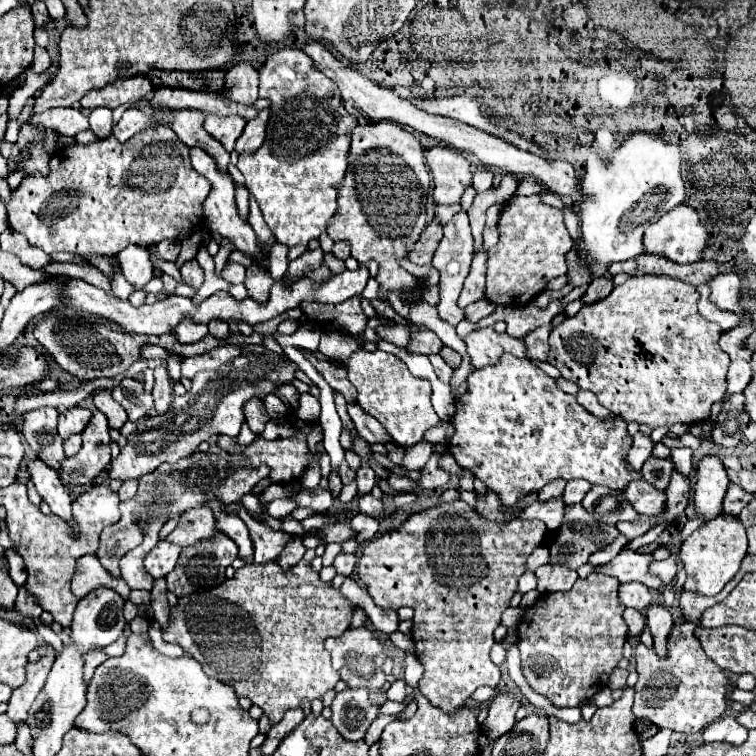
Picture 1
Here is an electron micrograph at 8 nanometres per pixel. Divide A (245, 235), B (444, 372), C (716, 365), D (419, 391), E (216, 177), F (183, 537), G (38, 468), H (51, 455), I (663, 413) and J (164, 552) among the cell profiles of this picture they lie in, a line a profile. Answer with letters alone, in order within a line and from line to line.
A E
B
C I
D
F
G
H
J

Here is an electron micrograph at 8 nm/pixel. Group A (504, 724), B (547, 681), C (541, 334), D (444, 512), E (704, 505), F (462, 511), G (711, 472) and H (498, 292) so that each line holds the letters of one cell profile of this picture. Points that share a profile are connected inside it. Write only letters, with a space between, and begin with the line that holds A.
A
B
C
D F
E G
H

